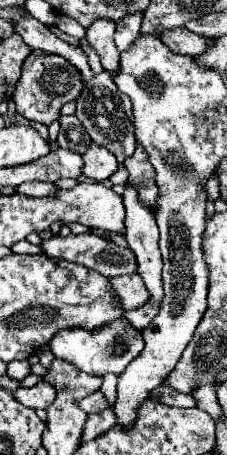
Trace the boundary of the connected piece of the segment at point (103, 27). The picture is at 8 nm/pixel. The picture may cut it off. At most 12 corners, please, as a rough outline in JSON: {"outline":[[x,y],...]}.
{"outline":[[97,19],[87,27],[87,41],[103,69],[115,73],[119,51],[113,21]]}

